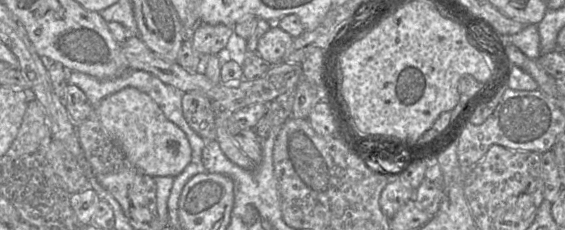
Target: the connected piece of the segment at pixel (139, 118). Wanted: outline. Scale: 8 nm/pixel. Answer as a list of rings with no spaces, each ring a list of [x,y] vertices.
[[[126,87],[94,106],[102,127],[123,151],[128,162],[143,174],[176,177],[192,162],[193,150],[185,132],[171,122],[159,105],[135,87]]]

